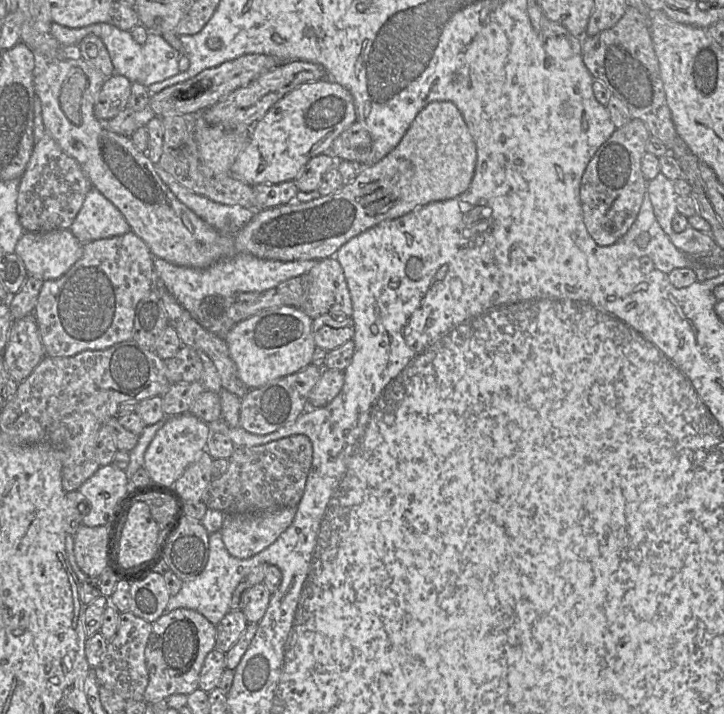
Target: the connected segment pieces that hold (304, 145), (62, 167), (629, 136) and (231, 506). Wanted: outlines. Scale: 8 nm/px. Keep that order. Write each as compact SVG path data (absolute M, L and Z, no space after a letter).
M328 78L304 83L281 98L254 124L249 141L229 174L249 185L294 181L311 158L329 152L332 142L356 121L354 100L346 88Z
M45 132L33 148L18 188L17 214L25 232L69 229L91 187L77 161L64 153L53 137Z
M631 119L617 128L588 163L580 183L583 220L592 239L599 246L619 241L635 221L647 190L647 180L641 170L646 142L651 134L643 121Z
M302 434L259 446L236 447L229 458L226 472L211 481L202 501L207 508L225 514L250 514L276 508L296 508L304 493L312 458L312 443Z

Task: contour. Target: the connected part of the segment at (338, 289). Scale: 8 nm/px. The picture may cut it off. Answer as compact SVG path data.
M335 257L318 261L307 275L309 291L300 309L312 319L333 312L352 316L351 294L344 271Z

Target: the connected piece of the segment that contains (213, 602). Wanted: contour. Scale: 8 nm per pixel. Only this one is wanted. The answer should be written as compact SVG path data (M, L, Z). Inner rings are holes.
M220 531L209 534L208 560L204 569L194 578L183 580L180 591L170 596L165 612L177 608L189 608L198 611L212 624L217 625L230 610L232 595L238 584L257 565L256 561L238 562L227 551Z

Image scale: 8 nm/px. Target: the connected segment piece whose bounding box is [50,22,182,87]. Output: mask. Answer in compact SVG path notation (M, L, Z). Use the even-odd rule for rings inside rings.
M53 22L50 25L50 33L63 47L71 48L71 50L74 50L79 42L90 34L99 37L107 48L115 73L126 77L131 83L138 82L149 87L153 83L161 82L180 72L178 62L182 55L163 38L162 33L148 31L144 44L138 44L130 31L120 30L110 23L97 23L72 29Z

